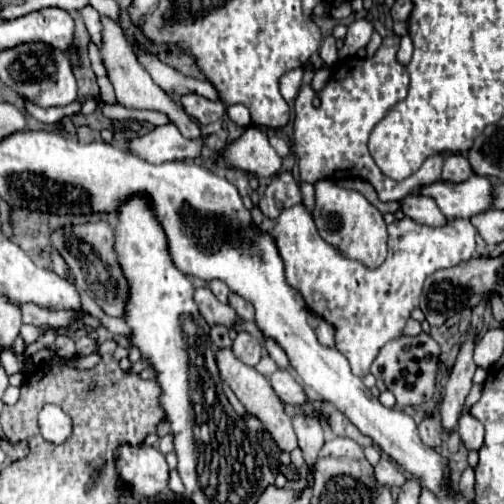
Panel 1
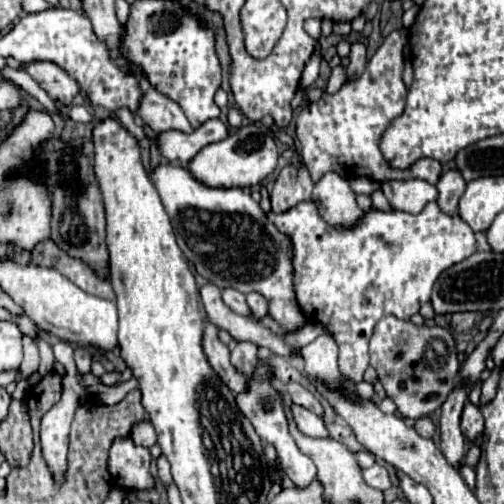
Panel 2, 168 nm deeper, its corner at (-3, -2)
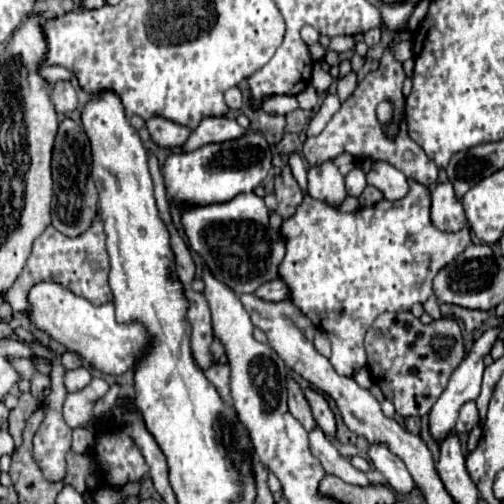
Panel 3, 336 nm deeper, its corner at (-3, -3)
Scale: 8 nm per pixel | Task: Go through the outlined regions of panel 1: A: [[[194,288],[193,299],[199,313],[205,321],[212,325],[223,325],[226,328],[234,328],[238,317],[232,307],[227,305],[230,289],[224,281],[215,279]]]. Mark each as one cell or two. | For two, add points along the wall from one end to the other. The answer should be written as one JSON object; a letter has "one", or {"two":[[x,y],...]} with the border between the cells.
{"A":{"two":[[206,284],[211,292],[225,303]]}}

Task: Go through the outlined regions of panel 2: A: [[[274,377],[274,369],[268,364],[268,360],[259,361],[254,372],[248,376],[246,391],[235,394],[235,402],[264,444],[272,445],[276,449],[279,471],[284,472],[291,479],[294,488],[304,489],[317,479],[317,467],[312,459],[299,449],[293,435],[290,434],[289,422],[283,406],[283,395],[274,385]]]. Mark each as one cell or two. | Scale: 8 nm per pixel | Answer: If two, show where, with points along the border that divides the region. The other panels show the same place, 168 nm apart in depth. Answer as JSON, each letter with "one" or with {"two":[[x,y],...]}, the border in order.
{"A":"one"}

